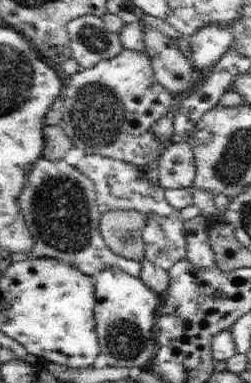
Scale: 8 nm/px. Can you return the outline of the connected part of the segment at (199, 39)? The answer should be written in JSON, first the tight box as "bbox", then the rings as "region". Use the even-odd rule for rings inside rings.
{"bbox":[190,24,234,70],"region":[[[209,24],[190,36],[190,64],[195,70],[212,68],[234,41],[232,26]]]}

